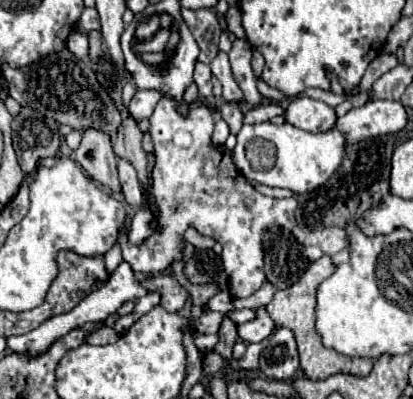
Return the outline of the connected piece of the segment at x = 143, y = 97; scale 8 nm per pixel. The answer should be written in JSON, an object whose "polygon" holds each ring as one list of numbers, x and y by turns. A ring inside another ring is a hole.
{"polygon":[[137,90,131,104,129,104,129,112,131,116,139,122,143,118,149,118,159,102,161,94,157,90]]}

